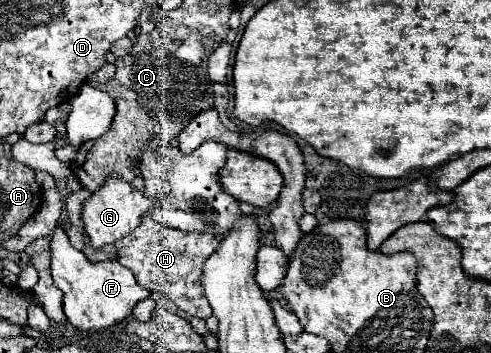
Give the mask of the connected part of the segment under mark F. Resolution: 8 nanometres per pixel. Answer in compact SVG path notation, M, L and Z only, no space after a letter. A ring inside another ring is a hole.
M56 226L50 250L52 252L50 274L54 278L54 284L64 292L64 314L68 322L78 330L102 330L116 326L132 316L132 310L140 300L150 296L150 292L142 288L136 282L134 274L118 260L90 264L80 250L70 246L62 226Z

